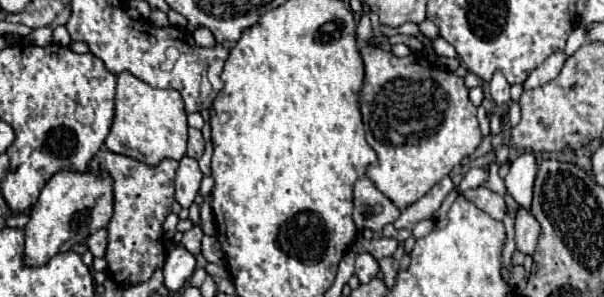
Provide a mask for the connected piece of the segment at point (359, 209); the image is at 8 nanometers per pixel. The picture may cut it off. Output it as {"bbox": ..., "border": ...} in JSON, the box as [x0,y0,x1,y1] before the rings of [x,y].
{"bbox":[353,177,399,231],"border":[[[361,177],[353,185],[353,221],[359,231],[381,231],[399,217],[399,209],[367,179]]]}

